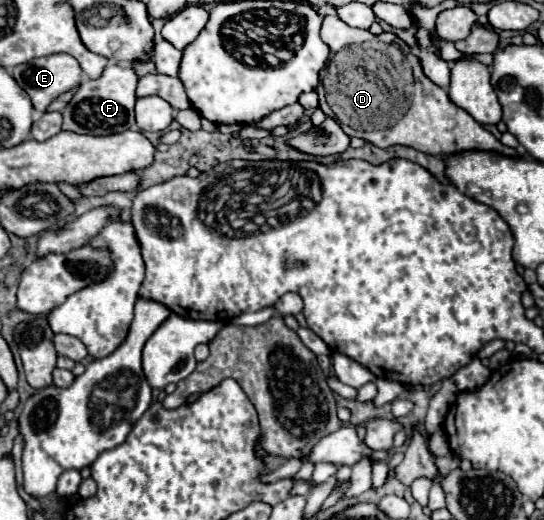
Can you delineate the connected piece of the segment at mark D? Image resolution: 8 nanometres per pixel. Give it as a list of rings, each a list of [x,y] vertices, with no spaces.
[[[375,40],[375,44],[379,44],[379,48],[353,44],[351,48],[343,48],[343,52],[329,56],[325,70],[321,72],[321,83],[316,88],[321,110],[328,117],[337,118],[341,126],[349,126],[343,128],[349,136],[359,136],[379,148],[395,144],[411,146],[431,156],[451,156],[455,152],[467,152],[467,148],[491,148],[491,152],[519,156],[515,148],[503,146],[463,108],[453,104],[447,90],[439,86],[433,88],[425,76],[415,78],[411,68],[403,64],[407,58],[397,46],[379,40]]]

